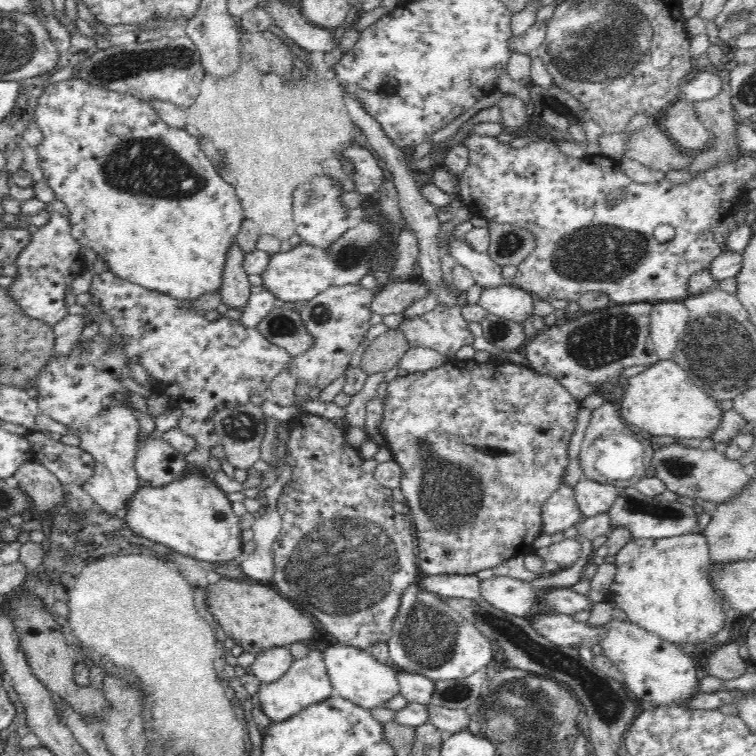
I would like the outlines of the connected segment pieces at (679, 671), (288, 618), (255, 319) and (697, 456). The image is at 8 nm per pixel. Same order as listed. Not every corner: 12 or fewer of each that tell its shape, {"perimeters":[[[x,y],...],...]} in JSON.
{"perimeters":[[[630,621],[602,627],[603,654],[654,708],[701,694],[696,662]],[[212,578],[202,599],[246,652],[307,643],[312,620],[260,582]],[[262,286],[251,296],[240,319],[242,327],[257,329],[278,297]],[[711,445],[653,454],[654,476],[700,504],[731,501],[751,470]]]}

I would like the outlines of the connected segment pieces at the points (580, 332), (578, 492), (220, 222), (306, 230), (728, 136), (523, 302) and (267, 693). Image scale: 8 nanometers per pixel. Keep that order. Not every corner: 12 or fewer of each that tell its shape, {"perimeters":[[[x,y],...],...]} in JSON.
{"perimeters":[[[650,302],[582,312],[522,352],[577,400],[659,361]],[[581,478],[574,497],[585,517],[607,512],[620,487]],[[76,77],[35,108],[72,236],[178,300],[245,220],[185,129]],[[344,177],[302,182],[293,218],[304,244],[328,248],[352,226]],[[731,93],[692,102],[715,137],[684,170],[697,173],[748,154],[738,145]],[[505,281],[483,287],[478,304],[523,324],[533,314],[528,291]],[[324,651],[295,660],[253,701],[272,723],[335,694]]]}

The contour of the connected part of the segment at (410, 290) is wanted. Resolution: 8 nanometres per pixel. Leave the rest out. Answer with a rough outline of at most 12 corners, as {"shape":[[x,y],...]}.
{"shape":[[388,282],[370,309],[382,317],[403,313],[428,287]]}

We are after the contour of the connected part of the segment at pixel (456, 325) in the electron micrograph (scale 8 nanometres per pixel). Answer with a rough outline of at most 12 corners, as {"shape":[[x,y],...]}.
{"shape":[[459,310],[404,319],[410,348],[454,356],[475,337]]}

